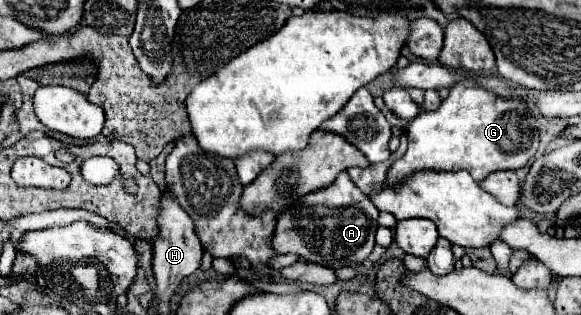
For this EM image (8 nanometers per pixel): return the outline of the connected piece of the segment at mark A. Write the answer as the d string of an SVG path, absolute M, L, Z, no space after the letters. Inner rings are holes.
M342 172L326 190L322 188L314 194L308 194L306 198L300 198L296 206L280 214L272 246L280 254L292 252L308 262L316 262L328 268L356 266L370 256L374 248L376 228L378 208L352 184L350 176ZM316 208L324 208L322 214Z

